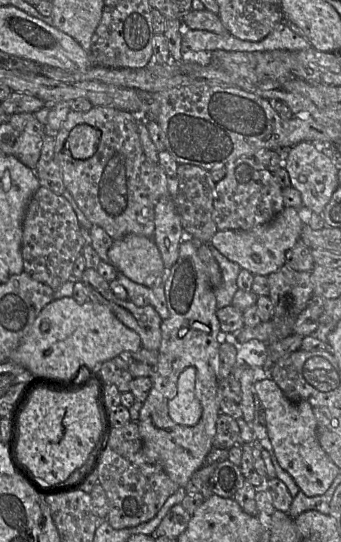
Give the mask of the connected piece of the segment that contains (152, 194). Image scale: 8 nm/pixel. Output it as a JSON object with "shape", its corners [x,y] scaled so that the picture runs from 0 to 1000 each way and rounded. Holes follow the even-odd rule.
{"shape":[[[273,196],[255,207],[205,205],[161,251],[161,288],[194,351],[270,415],[302,421],[331,443],[378,432],[449,439],[455,378],[499,358],[481,312],[466,301],[440,299],[419,279],[408,223],[402,212],[375,205]],[[235,229],[258,229],[296,247],[282,282],[249,295],[220,293],[194,273],[205,242]]]}

